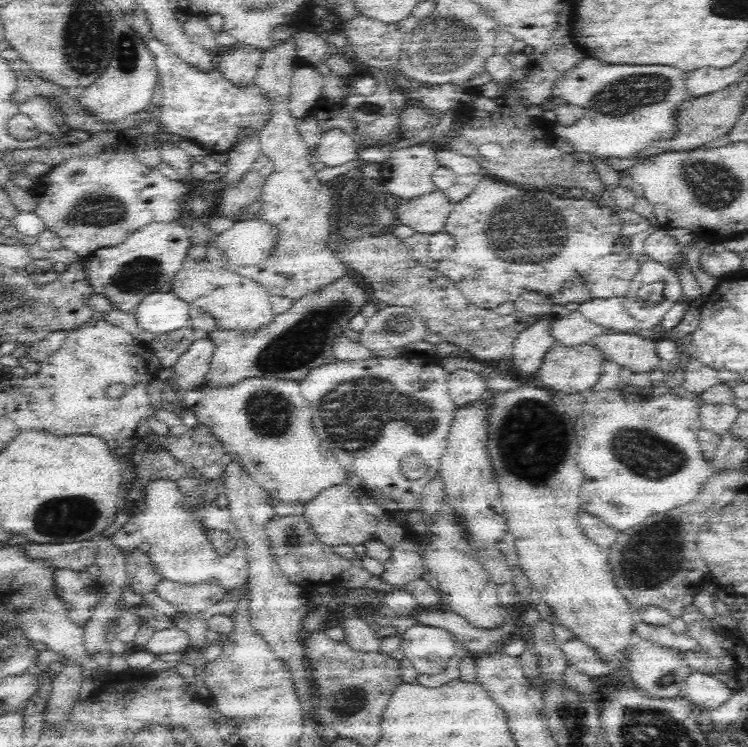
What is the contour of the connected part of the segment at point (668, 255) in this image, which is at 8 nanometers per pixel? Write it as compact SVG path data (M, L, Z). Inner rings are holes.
M660 228L657 232L654 232L654 234L650 234L650 236L648 236L648 238L646 238L645 243L642 245L642 247L644 248L644 255L648 255L648 259L650 257L649 260L652 260L654 262L658 262L659 264L664 264L667 268L670 268L671 270L675 270L674 266L675 264L673 264L677 259L682 259L685 262L687 262L685 259L683 259L680 255L679 255L679 248L680 248L680 244L677 244L676 240L674 238L672 238L672 236L668 235L667 232L667 228Z

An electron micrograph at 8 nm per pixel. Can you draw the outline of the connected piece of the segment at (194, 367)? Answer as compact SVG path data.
M204 337L196 339L189 349L180 355L172 368L177 385L174 391L180 402L182 393L202 388L204 378L209 372L212 354L214 354L214 343Z

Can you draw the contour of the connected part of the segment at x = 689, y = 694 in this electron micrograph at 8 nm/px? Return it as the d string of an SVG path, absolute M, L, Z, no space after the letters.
M696 671L692 672L692 676L686 676L682 690L682 696L697 707L701 713L722 706L731 694L732 689L719 678Z

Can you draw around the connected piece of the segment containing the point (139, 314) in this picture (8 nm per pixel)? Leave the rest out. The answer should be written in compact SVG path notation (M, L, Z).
M171 290L153 292L144 296L133 314L140 328L159 336L186 327L191 313L189 306Z

